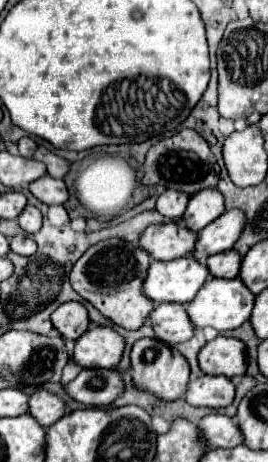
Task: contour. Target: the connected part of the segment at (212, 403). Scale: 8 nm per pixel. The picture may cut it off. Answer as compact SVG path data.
M202 374L188 382L186 400L192 406L222 408L234 400L234 384L226 376Z

